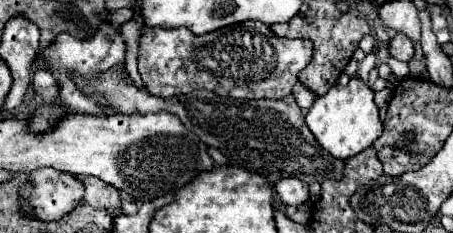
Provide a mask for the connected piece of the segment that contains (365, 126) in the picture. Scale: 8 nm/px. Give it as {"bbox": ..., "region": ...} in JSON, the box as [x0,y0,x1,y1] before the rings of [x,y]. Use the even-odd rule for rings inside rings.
{"bbox":[305,59,383,160],"region":[[[353,59],[349,60],[345,67],[349,75],[347,86],[333,86],[327,94],[317,96],[311,110],[305,114],[305,124],[317,138],[317,142],[335,158],[345,160],[361,150],[369,148],[383,132],[383,124],[379,120],[379,108],[373,102],[373,90],[359,78],[355,77],[358,70],[358,63]]]}

